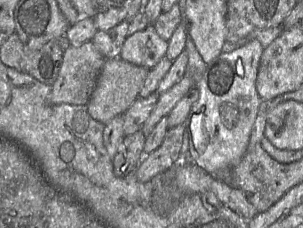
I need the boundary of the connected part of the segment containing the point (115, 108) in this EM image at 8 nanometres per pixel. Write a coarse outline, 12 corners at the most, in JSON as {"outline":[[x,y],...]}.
{"outline":[[108,58],[87,103],[107,124],[137,99],[149,69]]}

